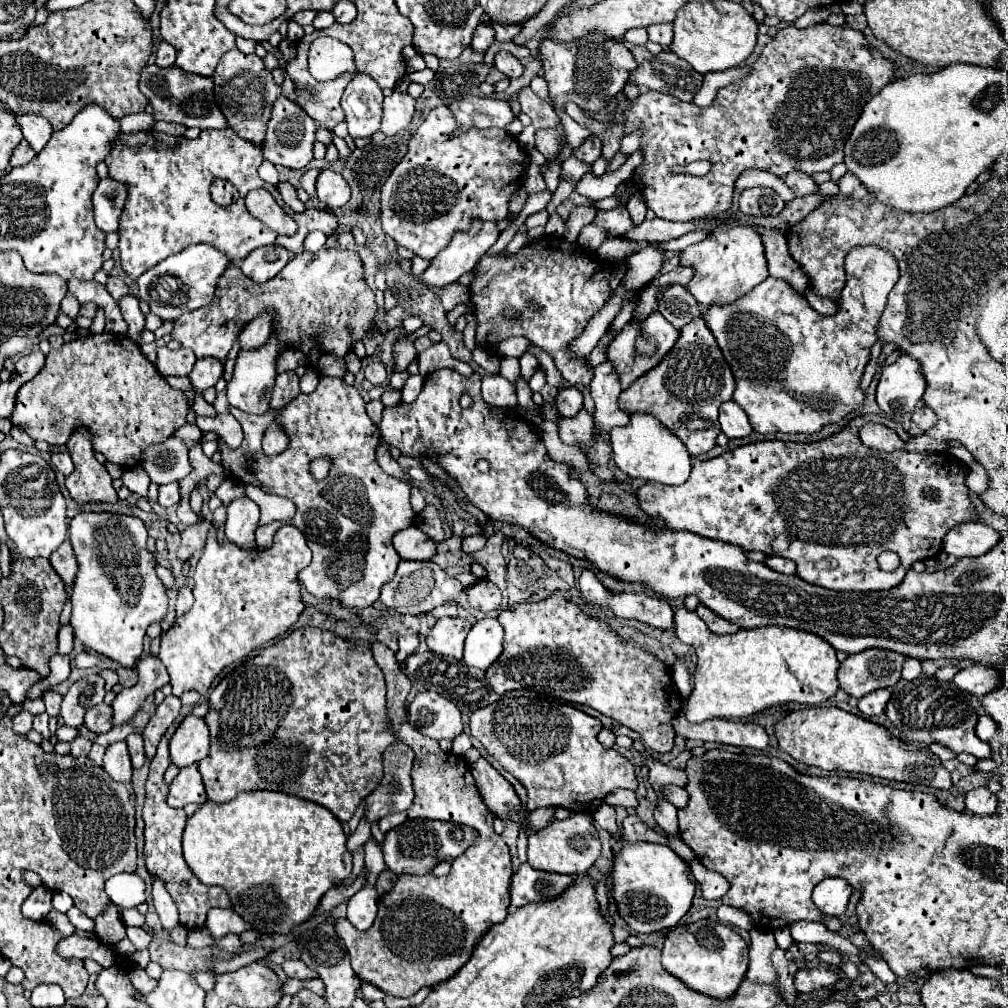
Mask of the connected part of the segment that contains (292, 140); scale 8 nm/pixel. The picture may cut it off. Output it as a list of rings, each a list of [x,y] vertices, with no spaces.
[[[280,95],[272,109],[262,153],[274,165],[282,165],[288,169],[302,169],[312,161],[312,143],[314,143],[316,129],[318,129],[318,123],[314,123],[314,119],[310,119],[296,103]]]

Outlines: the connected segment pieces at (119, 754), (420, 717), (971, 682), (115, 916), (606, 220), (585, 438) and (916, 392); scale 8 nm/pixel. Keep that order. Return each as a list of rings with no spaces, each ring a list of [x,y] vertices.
[[[124,741],[108,745],[108,749],[104,753],[104,771],[108,771],[108,775],[114,781],[130,783],[132,763],[130,763],[130,755],[128,755],[128,749],[126,749]]]
[[[434,691],[416,693],[408,705],[408,723],[422,735],[436,741],[452,741],[462,733],[462,717],[458,707]]]
[[[972,665],[966,669],[960,669],[952,683],[976,697],[984,697],[986,693],[990,693],[992,689],[996,689],[1000,685],[1000,671],[990,671],[990,667],[982,667],[982,665]]]
[[[112,905],[108,911],[104,911],[100,917],[94,919],[96,923],[96,937],[104,943],[108,943],[110,947],[114,947],[120,939],[126,937],[126,927],[120,919],[120,909],[116,905]]]
[[[616,207],[610,211],[596,209],[596,217],[594,217],[592,225],[606,229],[608,239],[624,237],[630,229],[634,229],[634,221],[630,219],[630,213],[626,211],[626,207]]]
[[[582,409],[580,415],[572,417],[572,419],[565,419],[560,417],[558,419],[559,437],[564,443],[568,445],[576,445],[580,443],[586,451],[590,449],[590,445],[594,443],[594,427],[592,427],[592,417],[586,409]]]
[[[900,355],[882,369],[876,387],[876,403],[884,415],[898,421],[902,415],[914,411],[924,391],[926,381],[920,363],[908,355]]]

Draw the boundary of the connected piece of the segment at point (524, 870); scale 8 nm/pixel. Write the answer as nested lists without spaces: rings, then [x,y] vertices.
[[[522,863],[518,873],[512,877],[510,901],[514,907],[522,907],[526,903],[540,903],[558,899],[568,887],[574,885],[574,877],[560,873],[542,873],[528,863]]]

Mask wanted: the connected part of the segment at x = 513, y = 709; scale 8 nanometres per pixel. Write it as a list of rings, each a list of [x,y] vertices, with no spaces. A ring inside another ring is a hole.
[[[502,697],[500,701],[478,709],[470,715],[470,733],[478,739],[486,751],[510,771],[528,791],[528,809],[538,807],[566,807],[570,811],[590,811],[592,813],[602,805],[604,797],[614,789],[632,789],[636,791],[638,781],[634,775],[634,765],[614,749],[606,749],[598,743],[598,733],[602,729],[600,719],[586,715],[584,711],[574,709],[558,699],[528,699],[528,697]]]

